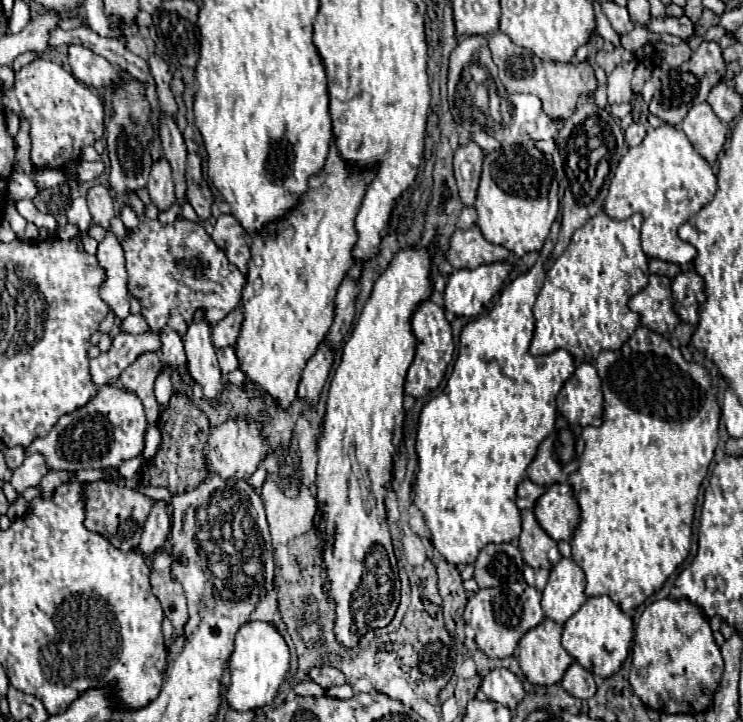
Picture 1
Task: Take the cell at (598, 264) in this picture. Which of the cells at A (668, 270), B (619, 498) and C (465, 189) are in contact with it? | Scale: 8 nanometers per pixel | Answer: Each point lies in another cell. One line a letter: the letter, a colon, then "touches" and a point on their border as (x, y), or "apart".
A: touches (647, 266)
B: touches (617, 349)
C: apart

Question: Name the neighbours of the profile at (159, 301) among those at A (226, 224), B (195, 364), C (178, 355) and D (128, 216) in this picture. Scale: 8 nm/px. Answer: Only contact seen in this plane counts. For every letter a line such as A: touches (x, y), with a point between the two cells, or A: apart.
A: touches (226, 256)
B: touches (192, 314)
C: touches (172, 327)
D: touches (138, 226)

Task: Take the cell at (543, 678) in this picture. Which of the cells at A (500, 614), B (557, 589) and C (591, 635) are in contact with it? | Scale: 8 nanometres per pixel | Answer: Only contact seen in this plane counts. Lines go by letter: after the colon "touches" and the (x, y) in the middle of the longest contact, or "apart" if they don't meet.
A: touches (526, 632)
B: touches (554, 620)
C: touches (562, 645)

